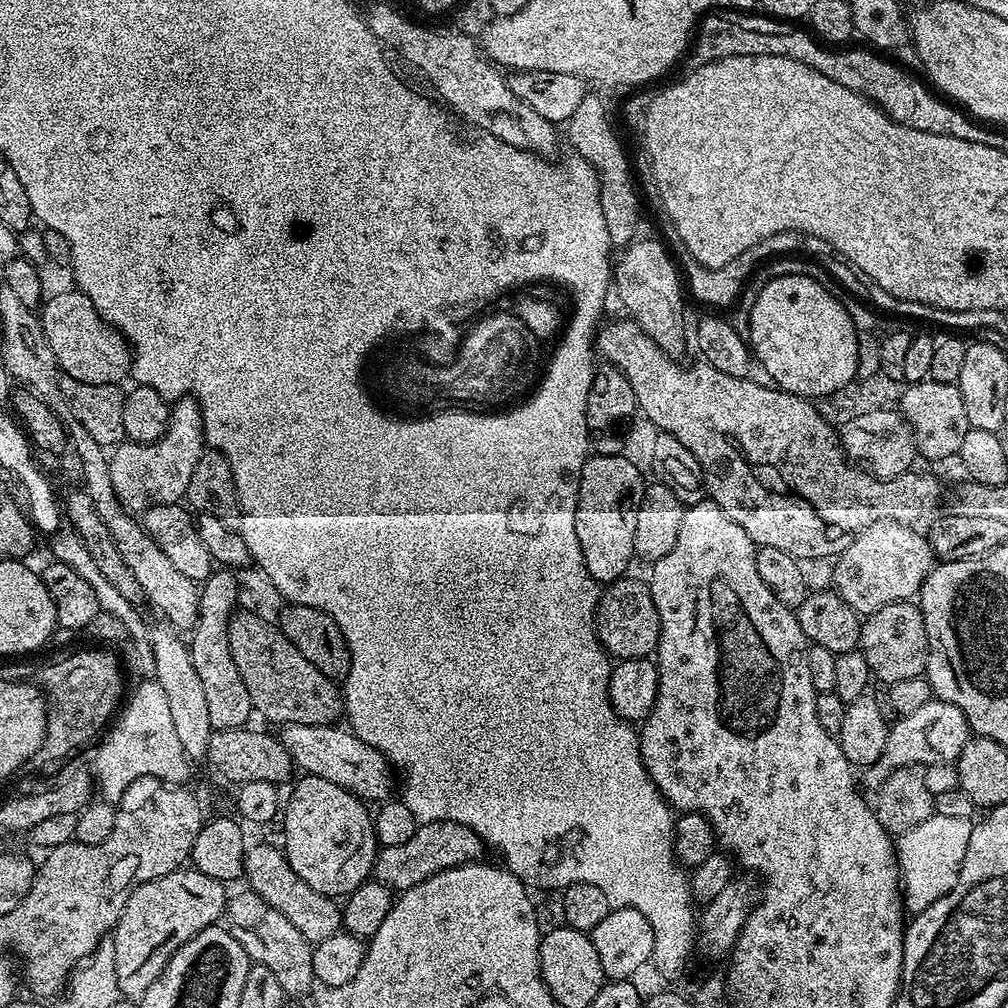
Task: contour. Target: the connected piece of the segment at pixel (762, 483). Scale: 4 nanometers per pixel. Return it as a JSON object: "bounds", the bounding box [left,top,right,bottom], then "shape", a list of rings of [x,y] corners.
{"bounds":[594,318,940,562],"shape":[[[623,318],[624,320],[616,320],[613,324],[605,323],[599,329],[598,335],[594,340],[594,348],[597,353],[600,352],[605,361],[613,364],[618,370],[622,370],[622,374],[626,374],[630,386],[634,386],[634,394],[636,395],[636,407],[639,415],[643,419],[654,422],[654,426],[661,432],[670,434],[674,438],[678,438],[678,442],[682,442],[682,446],[686,446],[686,450],[690,450],[690,454],[694,454],[694,458],[698,458],[698,466],[702,466],[702,474],[704,475],[705,493],[718,506],[722,506],[722,510],[726,510],[726,514],[730,514],[730,518],[734,518],[734,522],[738,522],[738,526],[742,526],[742,530],[746,530],[746,534],[750,534],[750,538],[759,547],[775,546],[776,549],[782,550],[786,554],[790,554],[794,559],[801,562],[809,562],[808,560],[824,560],[835,558],[841,552],[846,550],[846,546],[850,546],[850,542],[854,542],[854,538],[858,534],[862,534],[862,530],[866,530],[866,526],[874,526],[874,522],[879,520],[899,520],[901,522],[911,521],[912,515],[916,512],[919,504],[932,504],[939,494],[940,488],[936,485],[936,480],[932,476],[916,476],[913,475],[908,479],[898,480],[879,480],[873,476],[871,472],[860,467],[859,464],[848,459],[844,455],[844,449],[840,447],[840,438],[834,425],[822,416],[816,409],[815,403],[811,399],[803,396],[795,396],[789,392],[782,392],[775,386],[768,384],[759,384],[753,378],[730,378],[730,374],[722,374],[722,370],[714,370],[714,366],[703,362],[697,362],[687,368],[684,364],[679,364],[679,359],[673,358],[669,353],[661,350],[654,341],[647,336],[637,326],[636,321],[631,318]]]}

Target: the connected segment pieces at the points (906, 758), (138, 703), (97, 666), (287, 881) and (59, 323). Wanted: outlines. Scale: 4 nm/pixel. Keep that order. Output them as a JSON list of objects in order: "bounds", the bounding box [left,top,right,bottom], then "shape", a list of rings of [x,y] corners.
[{"bounds":[864,698,970,790],"shape":[[[934,698],[930,702],[926,702],[926,706],[914,710],[914,714],[899,717],[889,727],[886,750],[882,750],[882,758],[878,758],[878,762],[867,765],[865,772],[868,773],[865,774],[864,780],[872,787],[872,790],[876,790],[879,789],[881,782],[896,768],[911,768],[930,764],[955,764],[957,758],[962,754],[962,746],[966,746],[969,739],[970,729],[966,722],[966,714],[962,714],[962,710],[958,710],[958,706],[950,706],[950,702],[942,702]]]},{"bounds":[92,680,192,803],"shape":[[[142,680],[136,685],[92,761],[97,791],[108,803],[121,803],[131,784],[140,778],[158,778],[168,786],[182,786],[189,781],[192,766],[178,740],[166,692],[155,680]]]},{"bounds":[25,647,124,774],"shape":[[[90,647],[94,648],[80,650],[74,658],[58,660],[44,667],[36,678],[43,690],[49,715],[43,745],[25,764],[27,771],[42,770],[49,774],[57,771],[60,761],[71,757],[74,750],[88,743],[99,731],[100,734],[119,709],[124,698],[121,661],[114,652],[106,651],[109,649]]]},{"bounds":[243,843,341,944],"shape":[[[249,843],[244,854],[243,879],[248,880],[247,887],[251,891],[257,892],[267,904],[274,906],[274,910],[278,910],[282,918],[287,918],[309,944],[321,944],[335,932],[341,931],[341,905],[331,896],[323,896],[310,890],[306,882],[298,879],[290,862],[277,845],[275,848],[272,844]]]},{"bounds":[39,290,132,384],"shape":[[[79,290],[56,292],[43,301],[39,313],[44,327],[44,343],[54,354],[63,375],[87,384],[120,384],[129,379],[132,350],[123,334],[100,317],[98,310]]]}]

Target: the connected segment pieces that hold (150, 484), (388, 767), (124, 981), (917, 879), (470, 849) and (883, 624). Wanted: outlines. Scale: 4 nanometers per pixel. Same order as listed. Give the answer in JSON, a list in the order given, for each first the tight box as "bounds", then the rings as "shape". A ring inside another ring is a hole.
[{"bounds":[108,396,205,514],"shape":[[[181,396],[171,405],[168,425],[162,438],[149,444],[128,442],[123,447],[116,446],[111,449],[108,457],[110,479],[118,502],[122,504],[125,512],[131,514],[143,514],[146,509],[154,506],[181,503],[188,495],[194,466],[198,466],[198,458],[202,458],[205,450],[200,404],[190,396]]]},{"bounds":[278,723,394,802],"shape":[[[335,723],[285,724],[279,729],[278,738],[288,751],[288,757],[293,765],[301,773],[326,778],[326,782],[334,782],[334,786],[342,786],[365,802],[387,801],[394,792],[392,765],[377,748],[355,736],[351,730],[336,727],[340,726]]]},{"bounds":[110,866,226,998],"shape":[[[185,866],[162,878],[138,886],[126,898],[122,914],[110,933],[114,944],[114,963],[121,997],[139,998],[158,975],[158,966],[166,965],[175,952],[194,934],[213,927],[226,907],[225,885],[221,881]]]},{"bounds":[896,814,973,913],"shape":[[[933,814],[914,830],[906,830],[896,844],[900,861],[902,896],[909,913],[926,910],[938,898],[942,898],[958,882],[962,858],[966,858],[966,846],[970,842],[973,821],[962,818],[942,818]]]},{"bounds":[372,820,486,893],"shape":[[[439,820],[419,825],[414,838],[401,842],[398,846],[381,847],[376,854],[372,876],[376,882],[384,884],[397,893],[402,893],[418,882],[426,882],[426,878],[442,870],[483,861],[484,852],[486,853],[486,845],[478,838],[478,834],[474,834],[474,830],[453,820]]]},{"bounds":[858,600,928,685],"shape":[[[907,600],[882,606],[882,610],[863,621],[858,650],[866,658],[873,677],[881,680],[881,685],[924,676],[928,666],[928,639],[919,607]]]}]

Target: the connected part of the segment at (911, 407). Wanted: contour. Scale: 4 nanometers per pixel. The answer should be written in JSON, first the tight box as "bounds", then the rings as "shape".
{"bounds":[898,378,970,459],"shape":[[[931,378],[908,384],[901,391],[898,410],[904,420],[913,427],[917,453],[923,459],[953,459],[959,453],[963,439],[970,429],[959,385],[939,383]]]}

